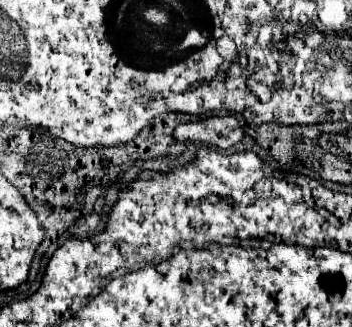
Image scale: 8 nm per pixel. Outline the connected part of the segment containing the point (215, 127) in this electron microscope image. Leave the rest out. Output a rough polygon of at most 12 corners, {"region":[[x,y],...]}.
{"region":[[233,115],[181,123],[175,137],[229,149],[245,133]]}

